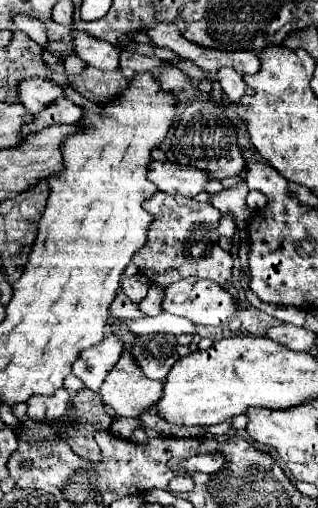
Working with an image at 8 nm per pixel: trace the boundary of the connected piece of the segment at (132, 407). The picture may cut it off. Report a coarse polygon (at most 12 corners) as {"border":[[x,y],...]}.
{"border":[[112,326],[124,342],[100,396],[118,416],[136,418],[160,400],[162,380],[146,378],[132,356],[138,340]]}

